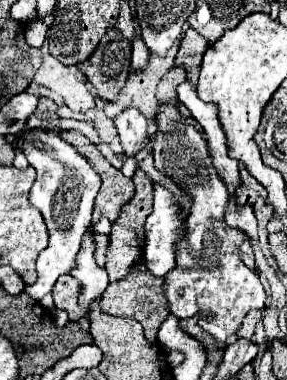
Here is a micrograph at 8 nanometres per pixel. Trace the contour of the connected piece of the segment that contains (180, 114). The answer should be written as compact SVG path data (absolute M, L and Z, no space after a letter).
M166 103L158 109L154 131L154 165L194 197L194 205L186 219L186 231L182 245L178 247L176 267L166 275L164 293L168 297L168 309L178 319L188 319L198 313L212 313L214 319L200 319L200 327L208 331L218 343L230 343L236 331L252 309L264 309L266 293L258 275L238 259L238 249L244 241L244 233L224 223L224 211L228 205L228 191L222 179L216 175L212 159L208 155L206 139L196 119L182 103Z

